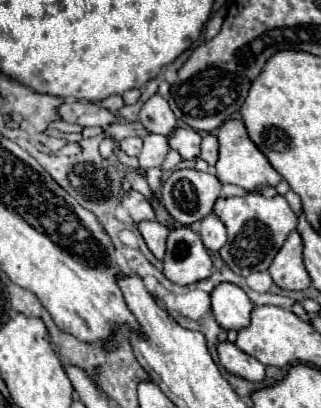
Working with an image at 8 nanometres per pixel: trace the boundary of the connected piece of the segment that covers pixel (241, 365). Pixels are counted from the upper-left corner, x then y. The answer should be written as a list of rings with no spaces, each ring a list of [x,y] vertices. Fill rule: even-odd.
[[[222,341],[218,343],[218,357],[226,371],[250,379],[250,381],[262,381],[264,379],[264,365],[250,357],[248,353],[242,353],[234,343]]]

